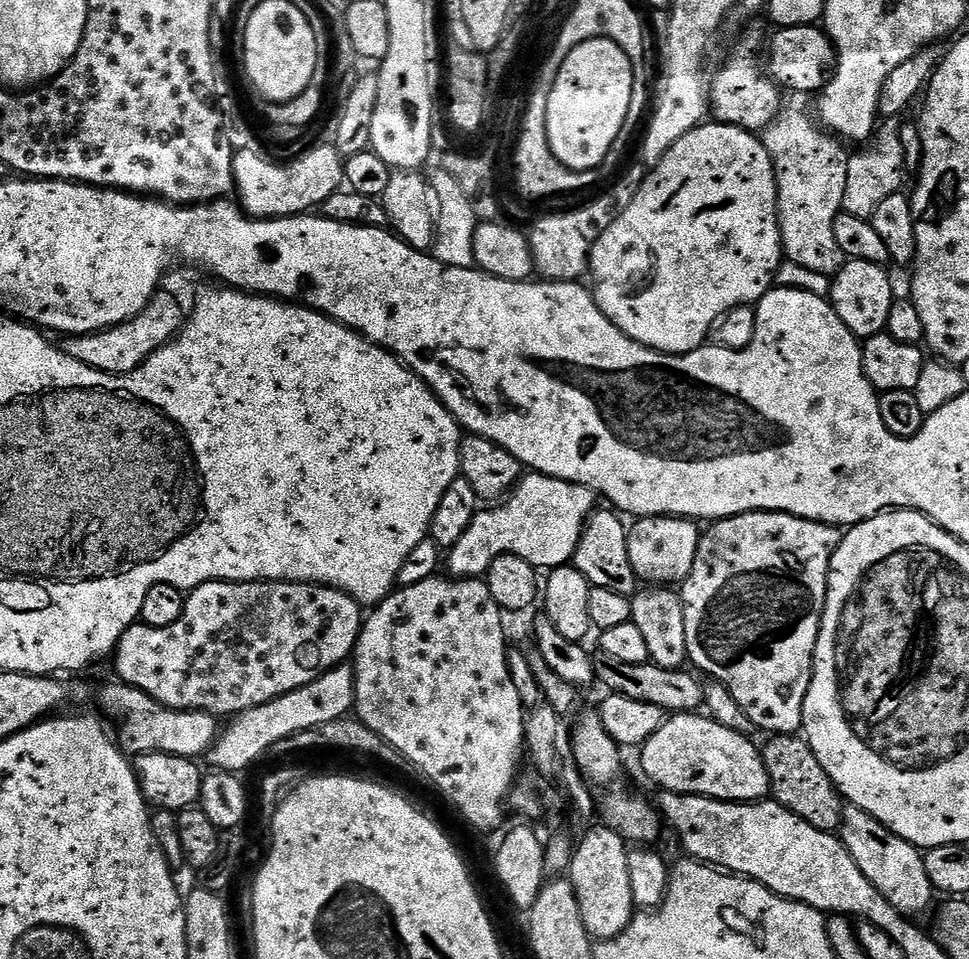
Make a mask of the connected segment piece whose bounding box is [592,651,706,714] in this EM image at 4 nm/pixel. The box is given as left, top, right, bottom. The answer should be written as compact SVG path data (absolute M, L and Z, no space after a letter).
M597 651L592 658L596 671L596 680L608 687L609 693L626 698L634 698L638 702L650 702L650 706L658 706L668 714L692 714L696 708L705 703L704 684L699 675L691 676L684 668L663 668L654 663L631 664L621 662L618 658L602 651Z

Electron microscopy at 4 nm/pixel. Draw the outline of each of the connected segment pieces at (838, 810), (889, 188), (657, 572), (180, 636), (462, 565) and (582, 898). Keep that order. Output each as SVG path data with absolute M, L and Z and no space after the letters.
M776 734L769 740L772 741L768 745L763 745L762 755L768 771L771 799L798 818L810 822L810 826L835 833L844 813L842 797L832 785L826 770L822 770L822 762L814 758L814 750L810 750L808 741L800 734Z
M885 117L877 127L875 138L865 147L867 149L854 152L849 157L841 211L852 214L856 218L869 220L883 199L905 187L904 178L908 176L908 171L899 136L902 123L901 117Z
M641 516L636 525L628 528L628 549L630 550L630 566L634 566L637 581L648 586L680 586L690 574L694 566L696 551L702 535L697 521L685 520L683 516Z
M208 580L205 584L191 589L187 593L182 618L174 622L174 626L155 628L143 622L131 624L122 634L114 649L116 672L123 683L131 688L142 690L154 698L154 702L162 702L170 710L190 710L191 712L209 712L217 718L235 717L241 712L254 706L262 706L282 694L290 694L290 690L298 690L307 684L313 684L322 674L326 674L338 664L343 664L353 655L356 639L360 637L362 627L362 605L350 594L337 588L327 588L325 584L289 584L287 582L265 582L254 580L251 582L233 582L230 580Z
M525 475L503 502L477 511L470 530L447 553L447 571L456 578L480 578L487 573L494 558L506 554L526 558L537 570L565 567L575 557L588 517L597 511L596 503L596 493L581 484L553 476Z
M603 826L586 833L584 841L575 845L570 879L582 914L582 926L586 926L593 941L615 940L633 918L636 903L630 890L630 866L626 866L629 851L621 836Z

